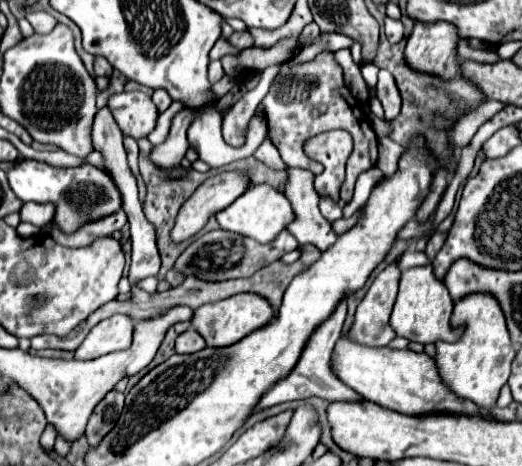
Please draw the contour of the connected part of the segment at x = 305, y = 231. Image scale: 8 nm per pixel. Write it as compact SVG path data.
M288 168L286 196L296 212L296 222L288 228L300 246L312 244L320 252L330 248L338 240L338 234L332 230L332 224L318 210L318 194L314 190L314 174L300 168Z

